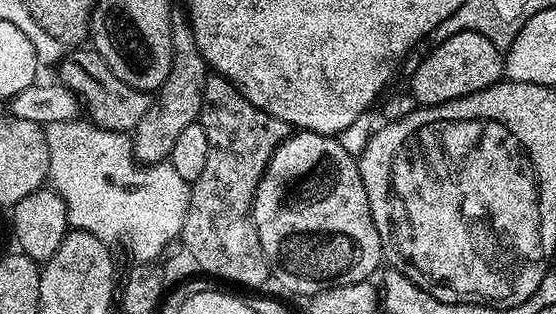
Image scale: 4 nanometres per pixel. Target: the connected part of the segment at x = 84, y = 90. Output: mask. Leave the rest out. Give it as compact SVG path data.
M73 49L61 59L59 69L60 82L65 84L71 93L75 93L81 101L84 114L97 127L102 127L108 131L123 131L131 133L143 121L143 116L147 114L151 102L151 95L148 91L140 91L127 81L119 81L115 73L103 61L103 57L92 49Z

